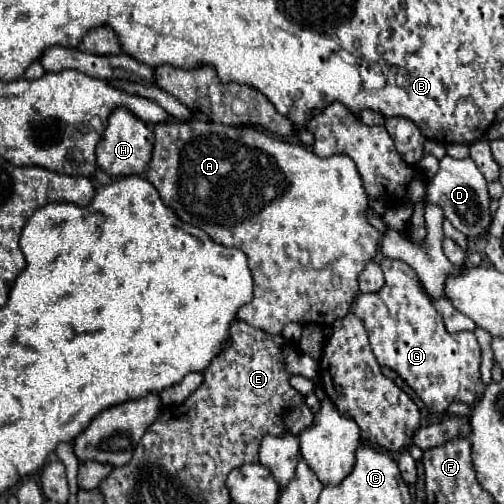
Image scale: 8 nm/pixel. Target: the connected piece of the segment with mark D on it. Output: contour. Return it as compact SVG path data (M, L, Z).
M449 155L443 157L439 163L437 175L431 181L427 181L425 201L441 207L445 217L453 223L453 227L471 239L483 235L491 227L487 181L471 157L467 159L453 159Z

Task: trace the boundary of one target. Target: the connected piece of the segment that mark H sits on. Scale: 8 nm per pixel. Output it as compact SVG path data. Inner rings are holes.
M119 107L111 113L103 139L97 143L95 161L97 161L99 169L103 169L105 173L115 175L115 177L131 175L131 173L141 175L151 161L151 151L153 151L153 131L147 127L147 123L137 119L129 109Z

